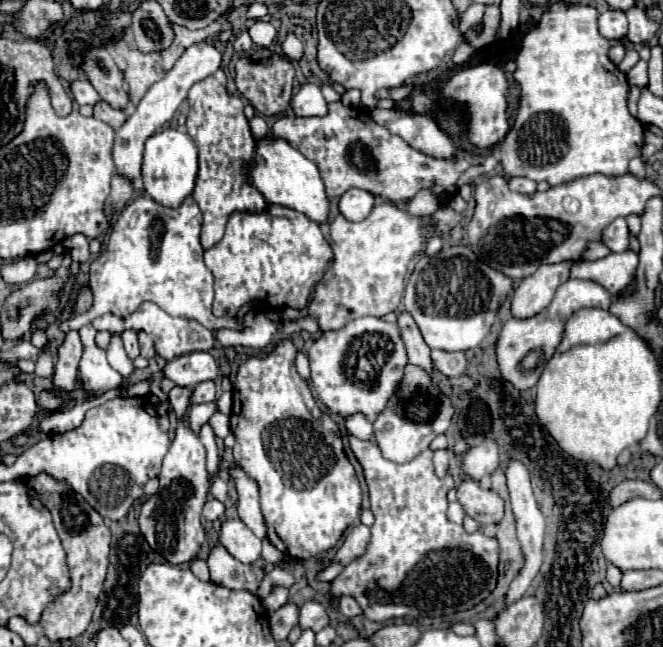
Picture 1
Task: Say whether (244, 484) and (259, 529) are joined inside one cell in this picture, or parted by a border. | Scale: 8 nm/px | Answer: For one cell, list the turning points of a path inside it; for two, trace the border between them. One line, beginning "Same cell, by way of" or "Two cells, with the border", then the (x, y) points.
Same cell, by way of (253, 522)

